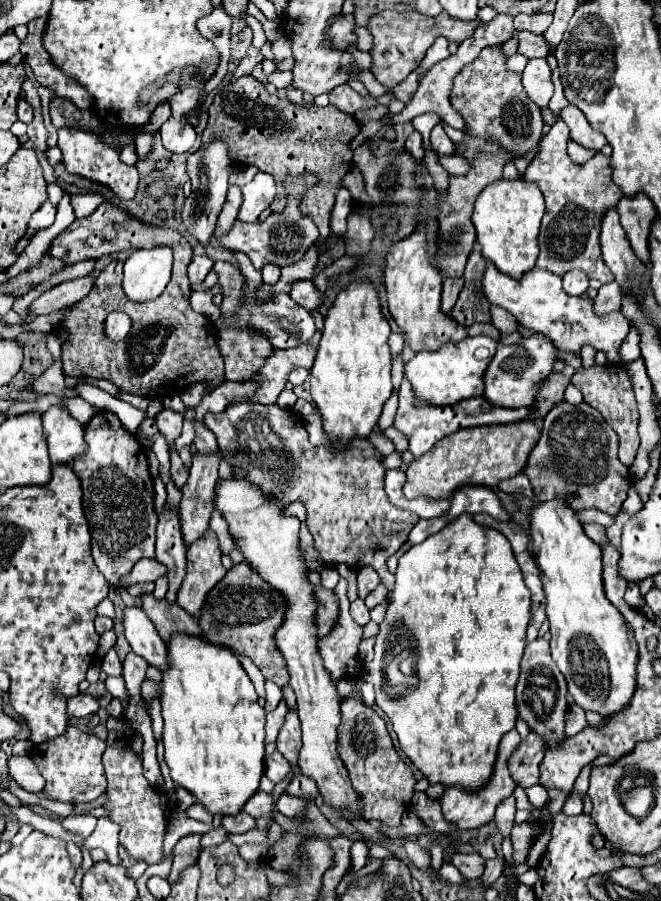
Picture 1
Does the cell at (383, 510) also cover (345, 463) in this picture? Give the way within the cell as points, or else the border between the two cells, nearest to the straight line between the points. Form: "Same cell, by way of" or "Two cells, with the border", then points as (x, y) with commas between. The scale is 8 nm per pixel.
Same cell, by way of (371, 508)

